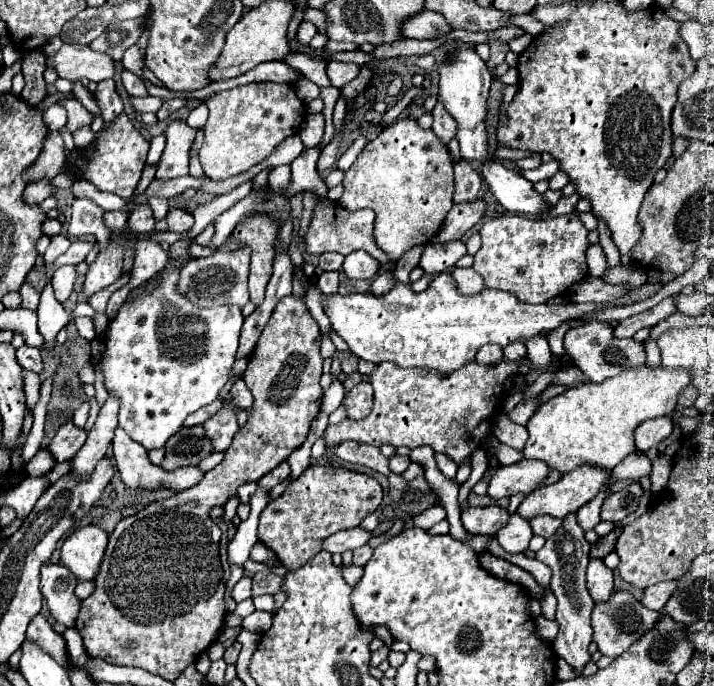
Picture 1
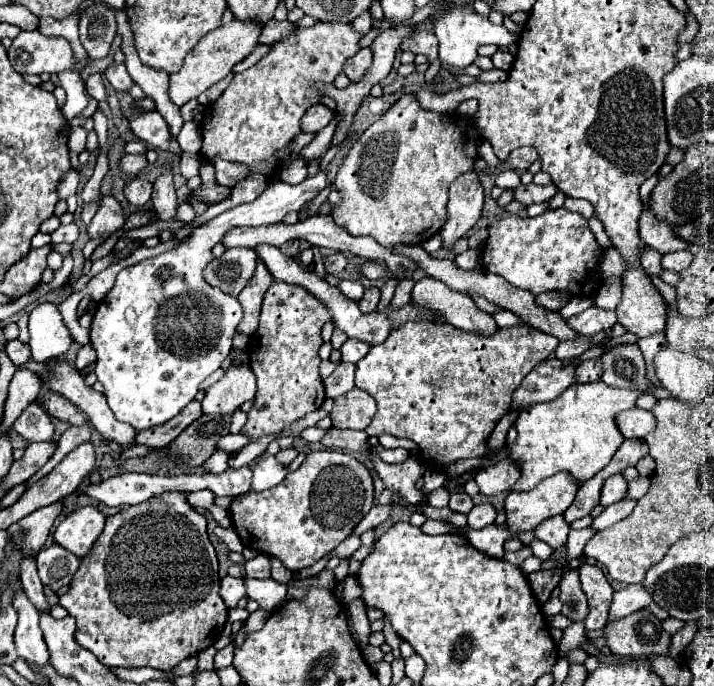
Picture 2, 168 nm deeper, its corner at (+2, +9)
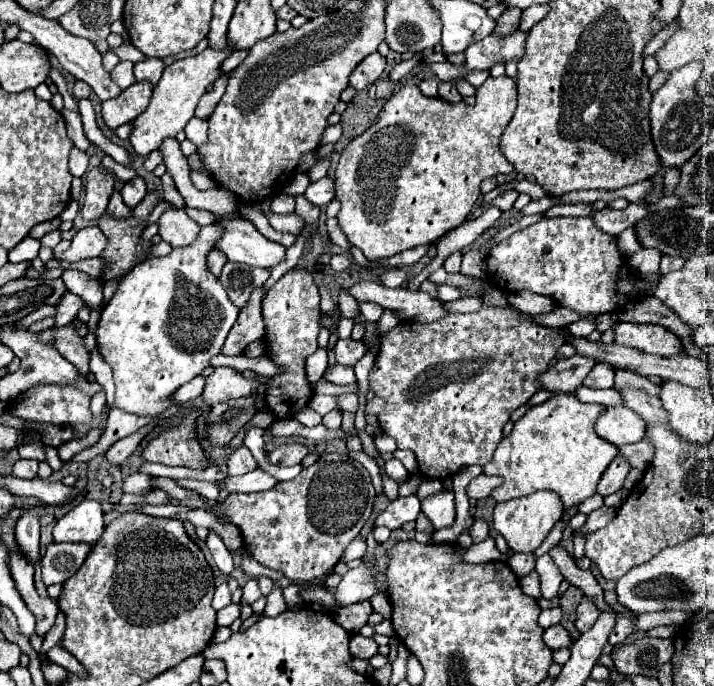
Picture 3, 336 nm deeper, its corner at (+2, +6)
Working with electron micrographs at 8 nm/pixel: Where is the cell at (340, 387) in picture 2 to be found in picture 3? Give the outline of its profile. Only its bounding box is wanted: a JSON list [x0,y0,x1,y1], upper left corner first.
[336,394,358,414]

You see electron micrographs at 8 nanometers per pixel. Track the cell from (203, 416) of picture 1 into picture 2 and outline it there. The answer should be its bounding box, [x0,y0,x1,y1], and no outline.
[134,401,202,447]

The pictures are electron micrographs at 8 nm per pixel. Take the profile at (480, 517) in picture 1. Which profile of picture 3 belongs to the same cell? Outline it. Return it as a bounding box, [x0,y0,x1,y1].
[470,518,488,542]

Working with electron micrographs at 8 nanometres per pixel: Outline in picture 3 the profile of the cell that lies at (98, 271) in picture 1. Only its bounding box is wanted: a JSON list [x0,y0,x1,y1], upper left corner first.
[82,168,114,224]

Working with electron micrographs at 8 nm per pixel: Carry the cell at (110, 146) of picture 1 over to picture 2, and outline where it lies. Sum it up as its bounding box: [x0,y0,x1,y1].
[118,155,148,177]

